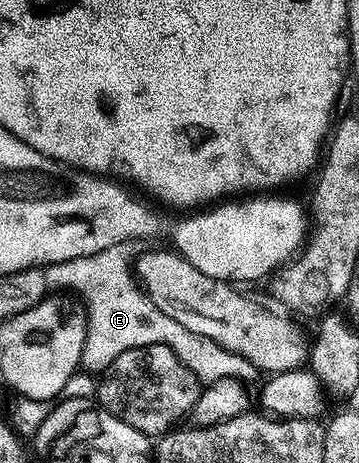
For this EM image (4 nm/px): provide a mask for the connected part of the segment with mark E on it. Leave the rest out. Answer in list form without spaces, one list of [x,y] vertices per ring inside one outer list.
[[[114,245],[105,251],[97,251],[97,255],[85,255],[81,259],[69,259],[65,263],[53,263],[52,265],[46,266],[47,283],[52,290],[67,291],[63,289],[72,289],[73,292],[80,293],[80,295],[83,296],[81,301],[87,310],[87,339],[85,341],[85,347],[83,348],[82,368],[92,375],[99,375],[111,366],[113,359],[117,359],[117,355],[121,355],[121,351],[129,351],[133,347],[145,347],[146,345],[168,345],[177,355],[177,359],[181,359],[181,363],[185,363],[185,367],[189,367],[189,371],[193,371],[193,375],[197,375],[197,379],[200,383],[210,383],[212,381],[220,381],[221,379],[229,379],[230,377],[236,377],[243,383],[251,383],[251,380],[257,376],[257,370],[249,359],[218,345],[213,339],[205,339],[205,335],[197,335],[193,331],[189,331],[189,327],[181,327],[181,323],[177,323],[177,319],[169,319],[169,315],[162,313],[160,309],[147,298],[147,294],[143,292],[142,288],[140,288],[133,278],[133,267],[129,262],[129,257],[127,261],[127,251],[129,251],[127,245]]]

